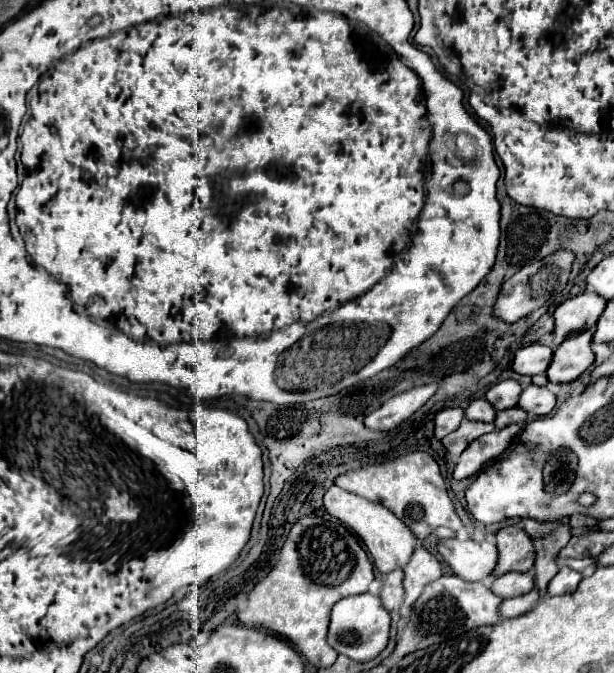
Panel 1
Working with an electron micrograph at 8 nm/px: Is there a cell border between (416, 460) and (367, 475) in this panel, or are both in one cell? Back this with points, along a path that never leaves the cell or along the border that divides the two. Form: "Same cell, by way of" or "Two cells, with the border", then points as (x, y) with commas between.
Same cell, by way of (370, 473)

